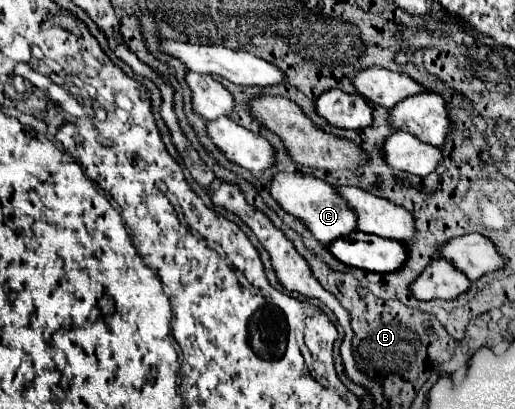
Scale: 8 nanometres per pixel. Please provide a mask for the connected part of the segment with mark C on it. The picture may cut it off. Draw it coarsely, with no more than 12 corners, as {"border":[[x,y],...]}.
{"border":[[278,172],[270,194],[324,244],[356,214],[320,178]]}

